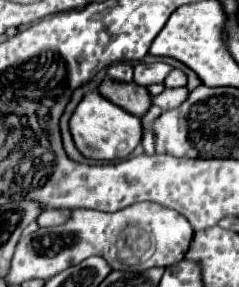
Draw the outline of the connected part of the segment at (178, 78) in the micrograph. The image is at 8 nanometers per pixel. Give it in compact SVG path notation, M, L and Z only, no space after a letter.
M173 70L167 78L165 78L165 86L167 88L177 88L177 86L185 86L187 84L187 76L183 70Z

